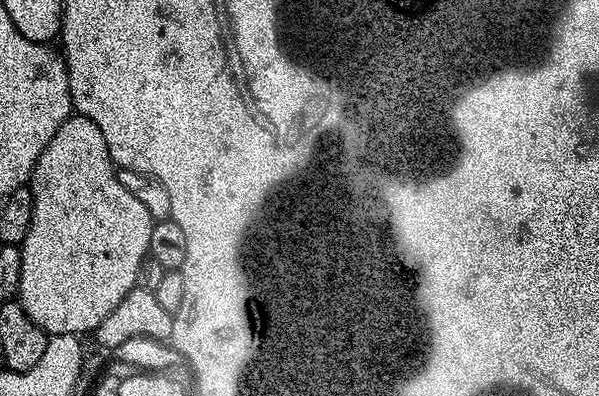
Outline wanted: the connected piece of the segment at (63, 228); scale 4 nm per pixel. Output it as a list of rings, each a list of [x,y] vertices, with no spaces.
[[[79,115],[68,117],[66,123],[62,123],[62,127],[58,127],[54,139],[50,139],[50,143],[46,143],[46,151],[42,151],[42,155],[32,172],[30,188],[32,190],[32,202],[34,203],[34,215],[30,219],[30,231],[26,231],[26,239],[24,244],[20,246],[22,279],[20,280],[20,292],[18,294],[19,303],[26,311],[26,315],[30,315],[30,319],[34,323],[38,323],[38,327],[42,327],[45,333],[49,335],[58,333],[91,334],[98,327],[98,323],[102,323],[102,319],[106,319],[106,315],[110,315],[110,311],[114,311],[114,307],[118,307],[118,303],[122,303],[126,294],[137,288],[138,267],[148,256],[150,231],[154,224],[150,211],[146,211],[146,207],[142,207],[141,201],[134,199],[134,195],[130,195],[130,191],[126,191],[126,187],[122,187],[118,167],[112,161],[102,131],[98,131],[98,127],[94,127],[94,123],[90,123],[90,119]]]

